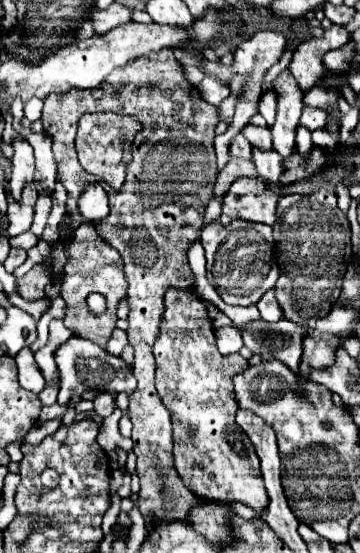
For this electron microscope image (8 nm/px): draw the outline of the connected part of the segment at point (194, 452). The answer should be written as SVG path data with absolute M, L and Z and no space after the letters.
M168 288L164 294L164 318L160 320L160 334L154 344L156 358L156 390L162 398L162 404L172 416L174 428L174 466L190 492L200 498L212 498L220 502L242 502L262 512L268 506L268 496L264 490L260 462L250 444L248 436L234 422L236 400L232 388L232 376L248 368L248 360L238 356L224 356L216 348L216 336L212 320L204 302L194 294L192 288L176 290Z

